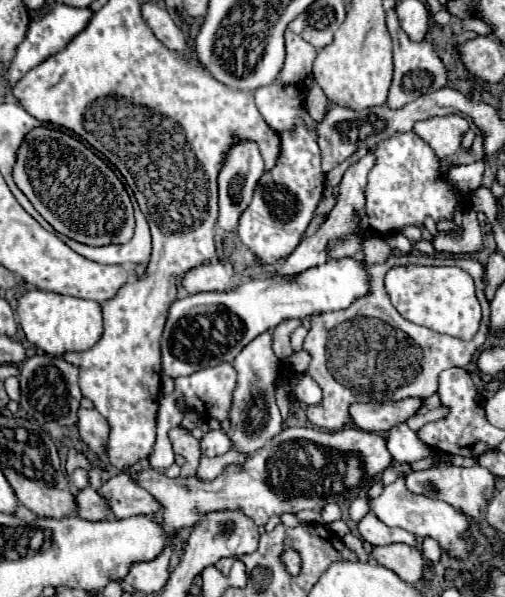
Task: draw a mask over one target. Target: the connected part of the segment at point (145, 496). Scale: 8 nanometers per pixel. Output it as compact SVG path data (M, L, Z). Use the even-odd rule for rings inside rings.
M141 459L135 467L121 471L103 483L99 493L103 497L107 497L109 507L117 519L125 519L125 517L133 517L133 515L151 515L151 513L157 513L163 509L163 505L157 499L153 499L151 493L141 489L131 479L133 471L143 471L149 467L149 459Z

